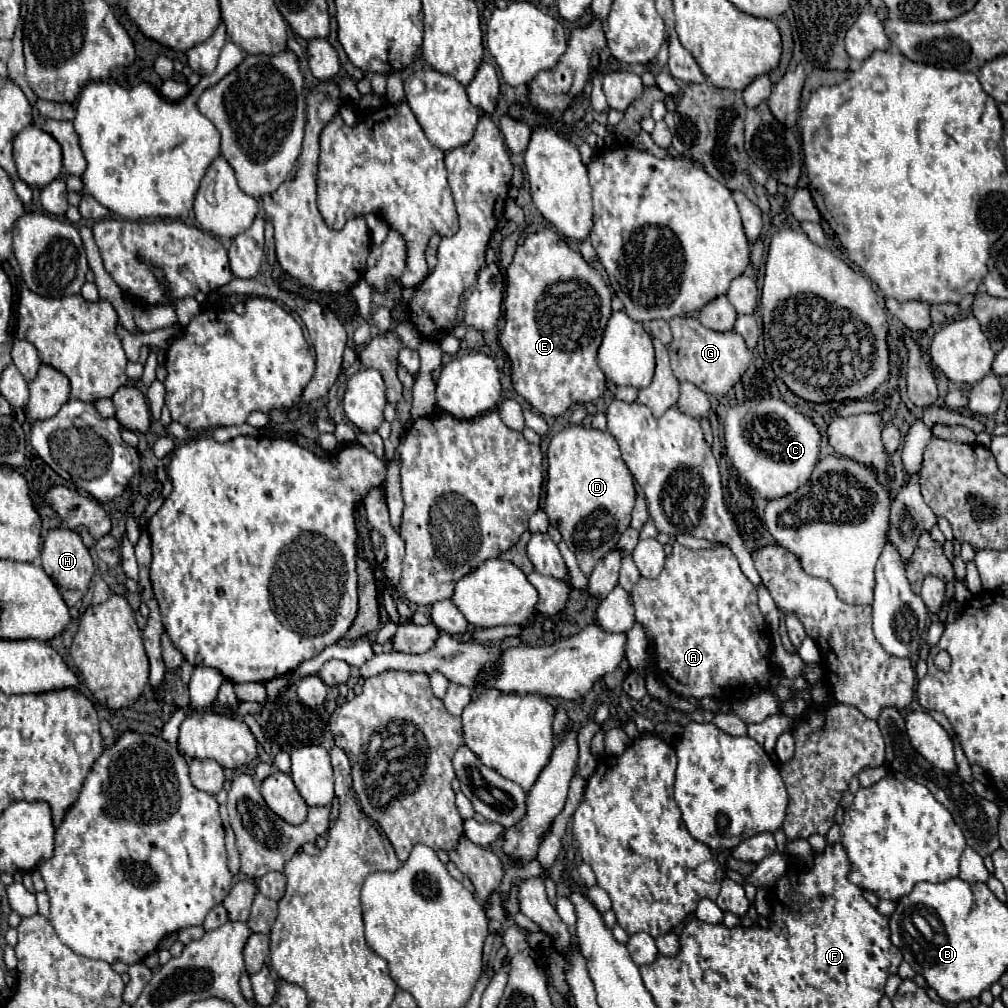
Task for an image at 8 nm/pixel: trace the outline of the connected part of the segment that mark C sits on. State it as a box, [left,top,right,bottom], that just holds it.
[726,399,820,499]

